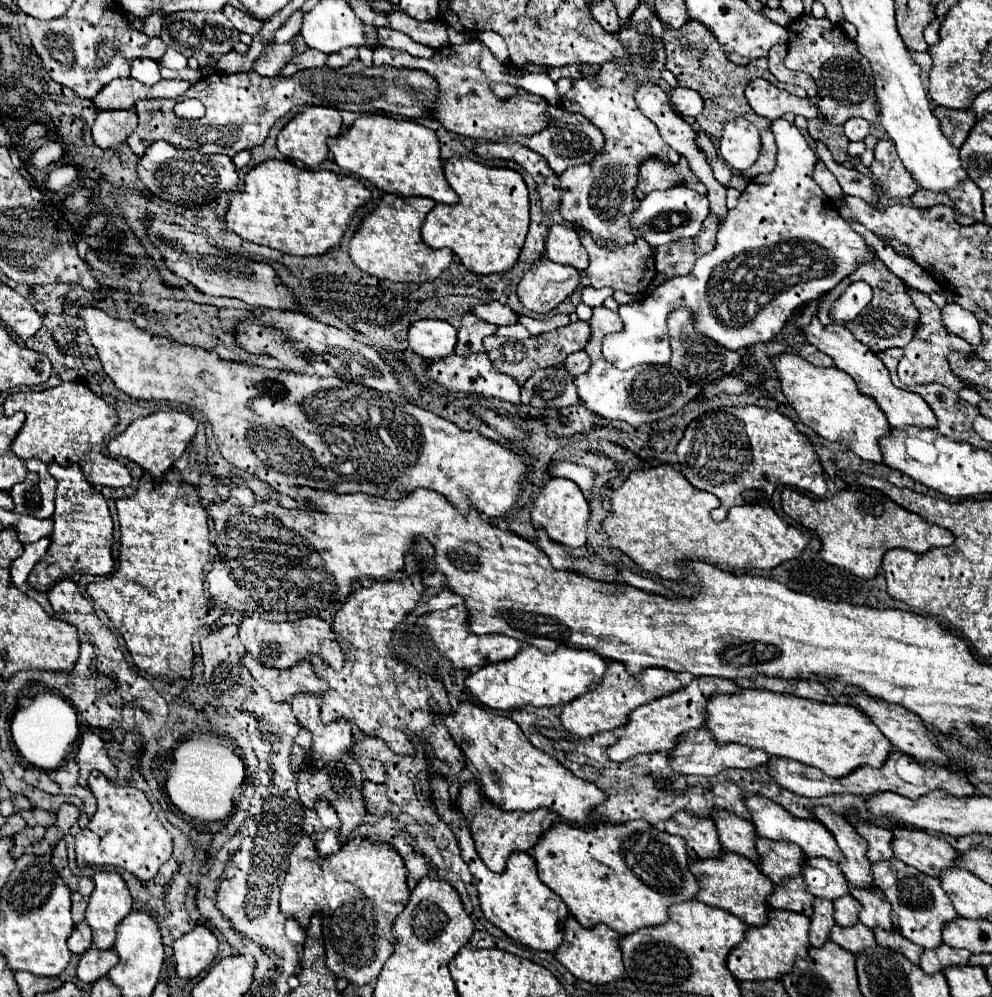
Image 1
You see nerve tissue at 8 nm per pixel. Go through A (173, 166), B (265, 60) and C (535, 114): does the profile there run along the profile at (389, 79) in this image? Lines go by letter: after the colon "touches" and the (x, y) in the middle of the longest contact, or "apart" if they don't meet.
A: touches (184, 148)
B: touches (264, 76)
C: touches (418, 71)

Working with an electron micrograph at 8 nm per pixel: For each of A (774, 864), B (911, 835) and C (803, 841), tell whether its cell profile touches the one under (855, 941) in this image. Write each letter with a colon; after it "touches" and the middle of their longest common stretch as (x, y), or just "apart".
A: apart
B: apart
C: apart

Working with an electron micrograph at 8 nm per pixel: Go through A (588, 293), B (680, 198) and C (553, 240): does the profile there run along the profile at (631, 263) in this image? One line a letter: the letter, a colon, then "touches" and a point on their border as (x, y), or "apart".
A: touches (603, 287)
B: touches (644, 239)
C: touches (582, 247)

